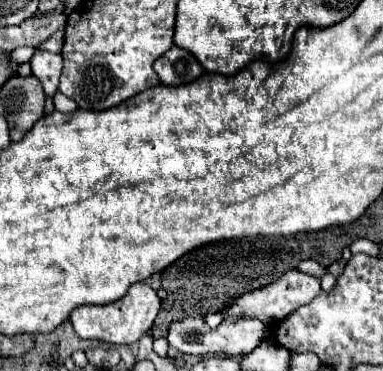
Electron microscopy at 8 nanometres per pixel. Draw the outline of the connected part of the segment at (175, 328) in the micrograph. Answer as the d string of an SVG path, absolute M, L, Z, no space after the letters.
M190 316L180 322L172 322L168 330L168 346L188 352L188 354L250 354L262 340L264 340L264 322L252 316L238 316L238 318L224 318L218 328L208 328L204 316Z

